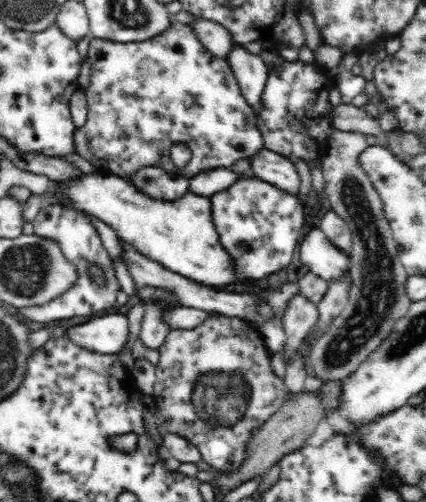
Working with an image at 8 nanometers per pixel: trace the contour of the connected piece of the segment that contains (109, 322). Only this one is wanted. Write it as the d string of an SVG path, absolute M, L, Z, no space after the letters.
M114 309L86 321L85 324L70 328L66 332L66 338L90 352L117 356L124 350L128 334L130 334L128 316Z

